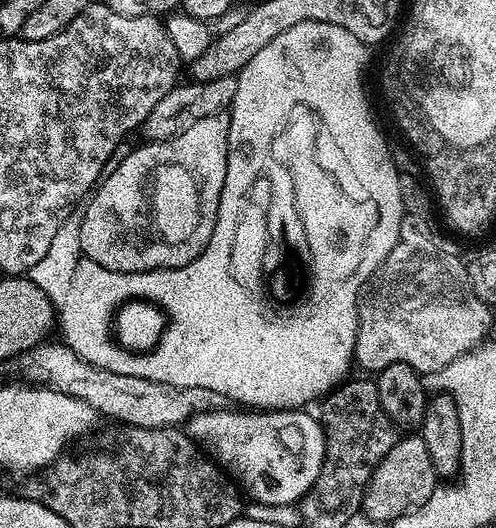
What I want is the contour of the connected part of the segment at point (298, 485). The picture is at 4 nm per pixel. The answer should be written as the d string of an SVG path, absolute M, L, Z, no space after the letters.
M218 408L190 418L187 433L239 483L254 503L300 503L312 488L325 460L325 431L318 419L301 408L270 409L252 414L249 408Z

